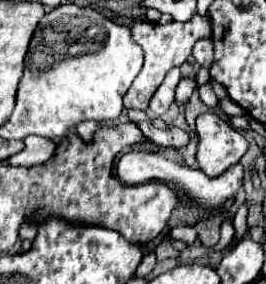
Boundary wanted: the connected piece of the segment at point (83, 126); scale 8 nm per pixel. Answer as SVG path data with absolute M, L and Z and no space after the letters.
M84 120L84 122L80 122L80 124L76 126L76 132L82 134L84 140L88 140L88 138L92 136L92 132L94 132L98 126L100 126L98 120Z

